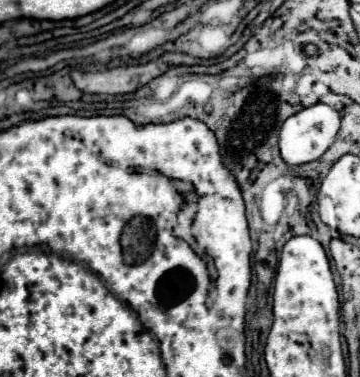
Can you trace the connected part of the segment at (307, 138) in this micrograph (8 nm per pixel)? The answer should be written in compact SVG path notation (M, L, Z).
M325 103L305 107L297 115L291 115L281 127L279 149L281 149L283 161L289 165L301 165L301 163L319 159L329 149L329 145L335 141L337 131L339 131L339 113L333 107Z

